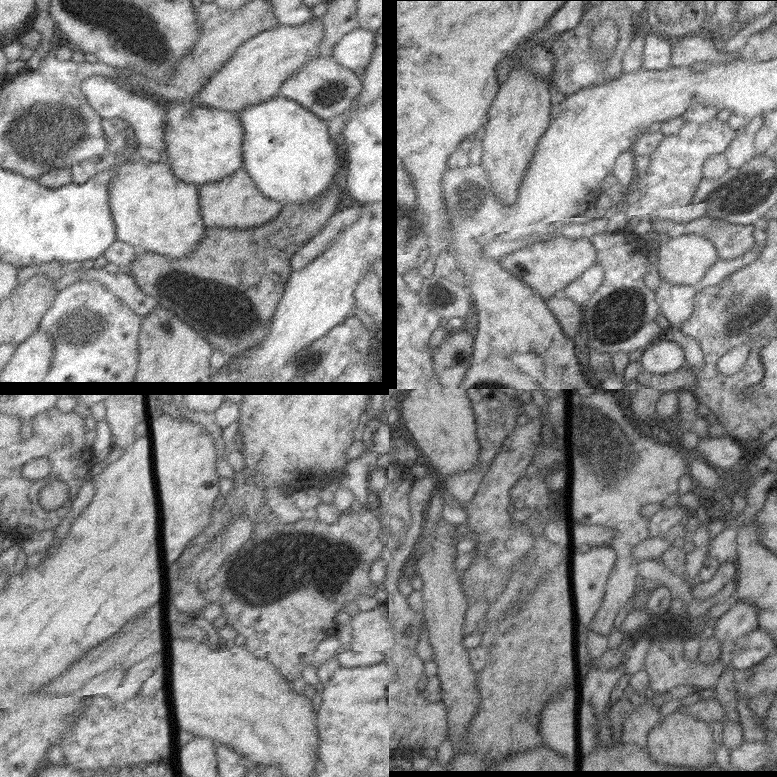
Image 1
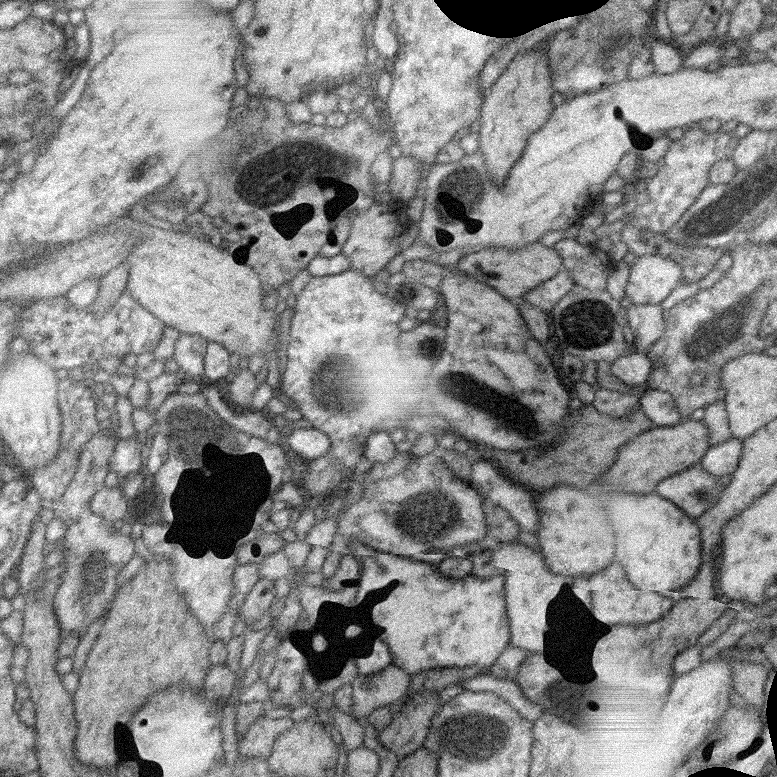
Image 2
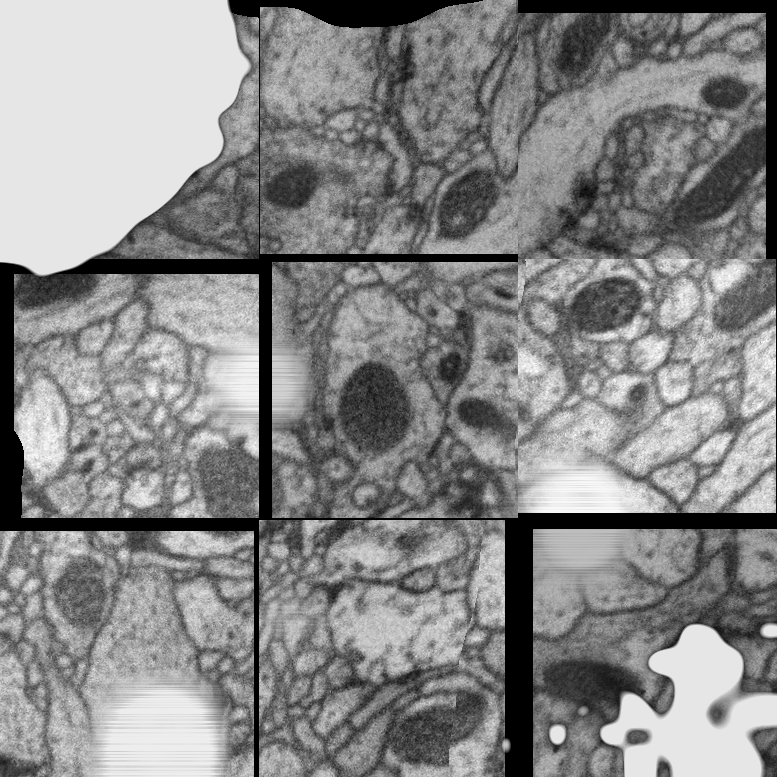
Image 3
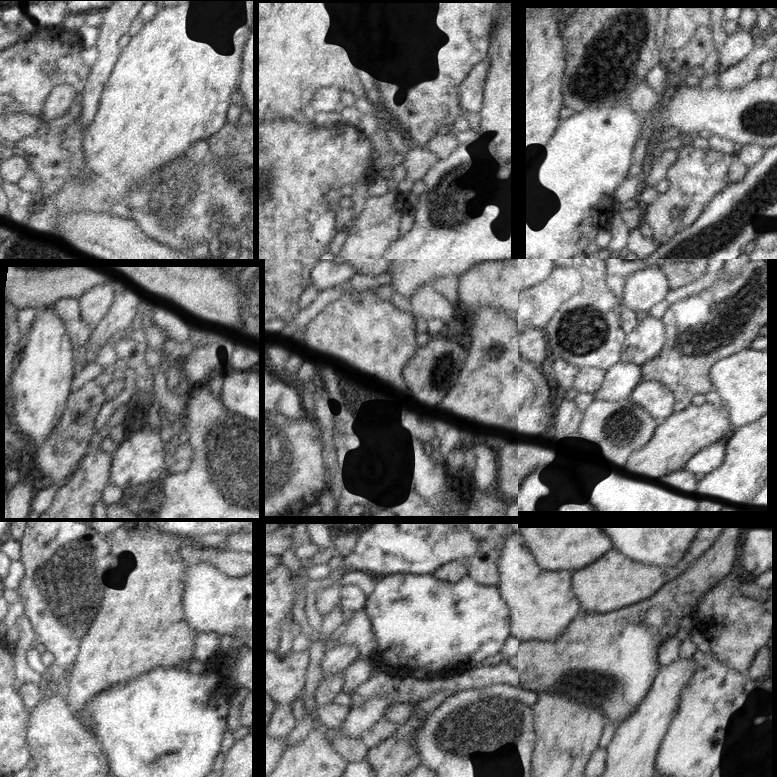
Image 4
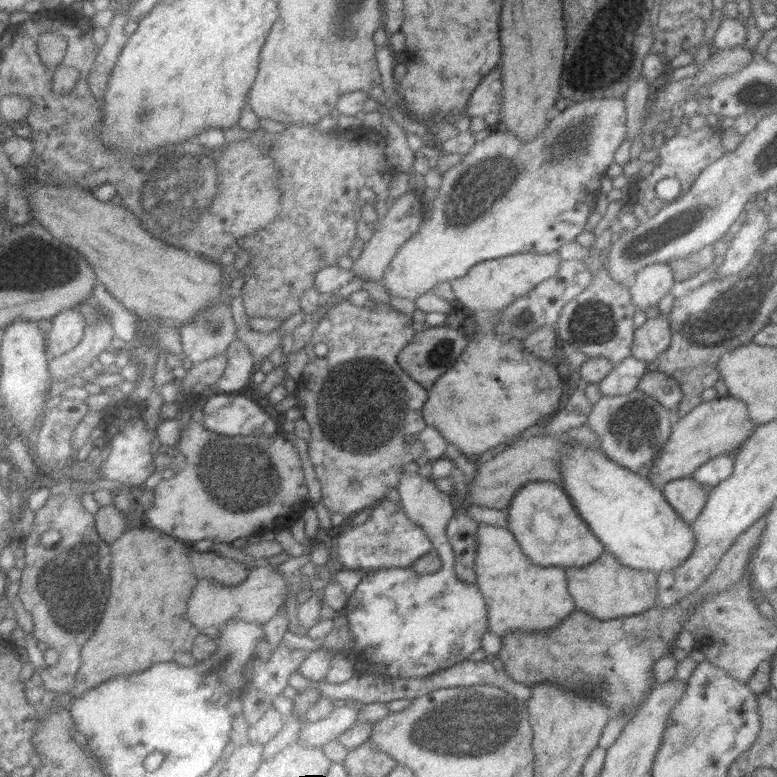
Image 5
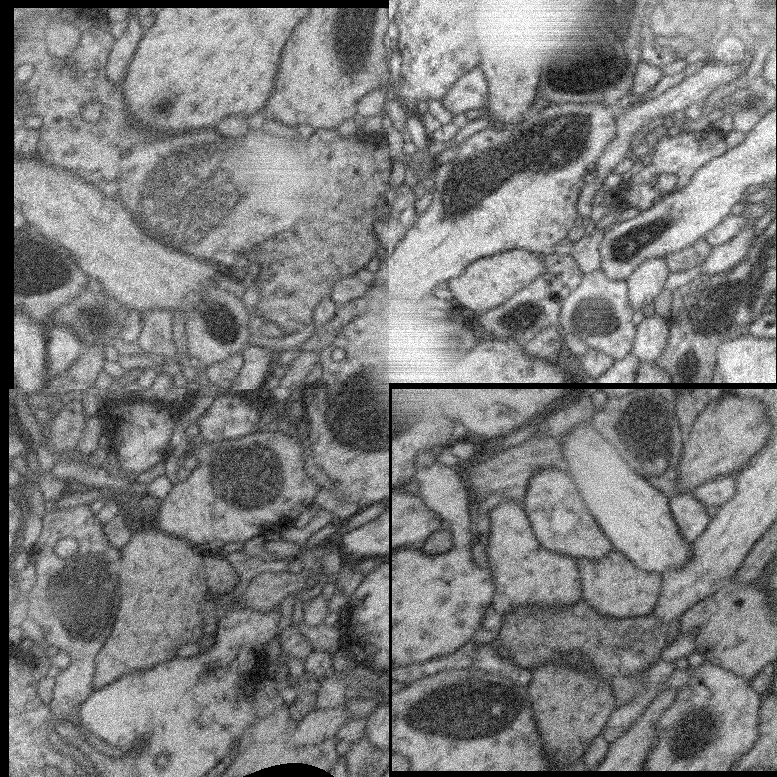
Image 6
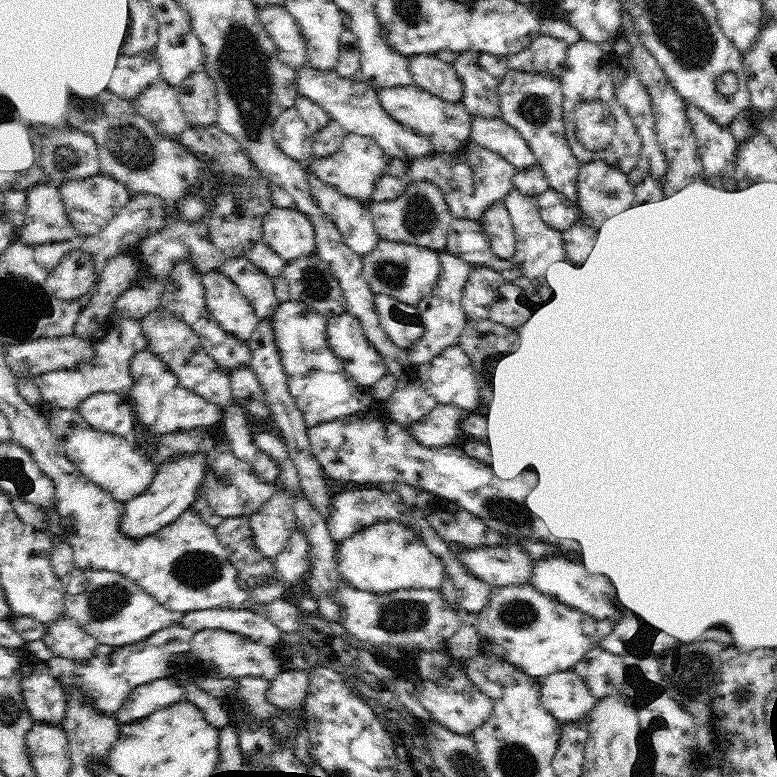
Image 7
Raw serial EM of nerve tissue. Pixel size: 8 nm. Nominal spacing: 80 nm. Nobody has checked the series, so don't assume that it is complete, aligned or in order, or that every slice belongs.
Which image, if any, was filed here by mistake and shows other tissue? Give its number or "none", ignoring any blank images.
7

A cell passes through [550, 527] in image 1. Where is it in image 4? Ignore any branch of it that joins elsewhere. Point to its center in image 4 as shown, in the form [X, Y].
[215, 604]

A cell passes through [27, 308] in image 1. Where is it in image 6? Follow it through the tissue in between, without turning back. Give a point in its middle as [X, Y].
[364, 765]

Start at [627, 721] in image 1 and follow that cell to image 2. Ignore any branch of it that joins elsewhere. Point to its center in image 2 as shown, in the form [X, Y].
[257, 743]

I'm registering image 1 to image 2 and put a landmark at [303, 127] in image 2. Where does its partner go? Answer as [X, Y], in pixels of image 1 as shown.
[292, 524]

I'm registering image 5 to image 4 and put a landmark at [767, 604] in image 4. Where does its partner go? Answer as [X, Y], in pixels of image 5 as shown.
[771, 624]

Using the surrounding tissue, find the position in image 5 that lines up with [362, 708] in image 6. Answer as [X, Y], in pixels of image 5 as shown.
[358, 719]

